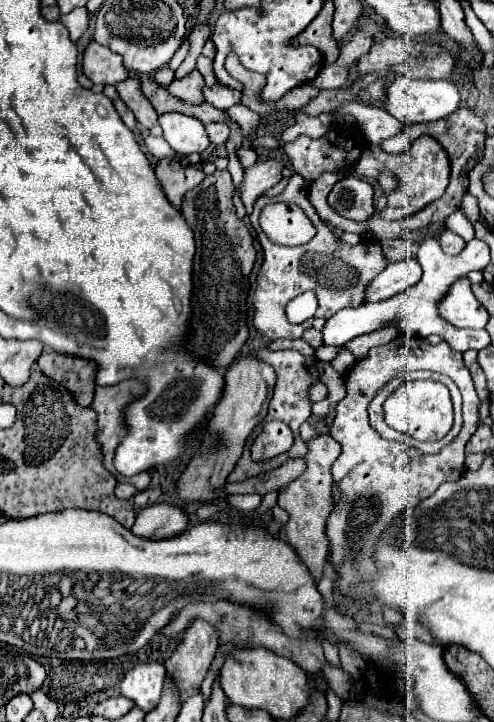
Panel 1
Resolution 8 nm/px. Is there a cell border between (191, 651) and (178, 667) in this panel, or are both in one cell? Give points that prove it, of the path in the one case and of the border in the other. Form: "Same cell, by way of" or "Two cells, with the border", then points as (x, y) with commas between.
Same cell, by way of (187, 660)

